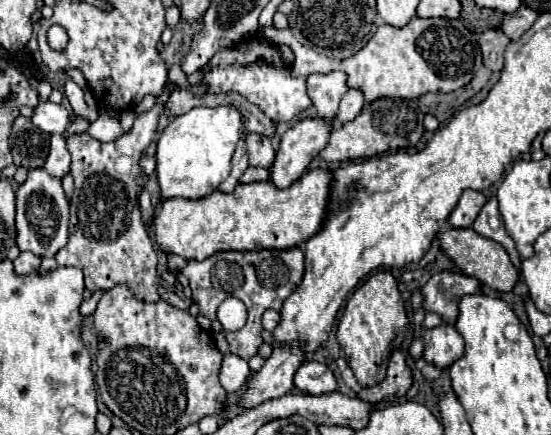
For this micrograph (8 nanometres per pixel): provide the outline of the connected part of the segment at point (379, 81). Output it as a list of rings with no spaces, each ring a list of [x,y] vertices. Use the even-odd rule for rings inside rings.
[[[413,17],[411,23],[403,29],[391,25],[379,25],[377,33],[371,41],[347,59],[333,59],[327,57],[313,47],[301,45],[293,39],[289,29],[275,29],[275,27],[261,27],[259,33],[273,41],[289,45],[295,53],[293,75],[311,75],[311,73],[331,73],[341,71],[347,75],[349,89],[361,89],[365,103],[377,101],[381,97],[401,97],[401,99],[419,99],[425,93],[453,93],[465,87],[473,73],[481,67],[481,51],[475,41],[475,35],[465,29],[465,25],[455,19],[419,19]]]

